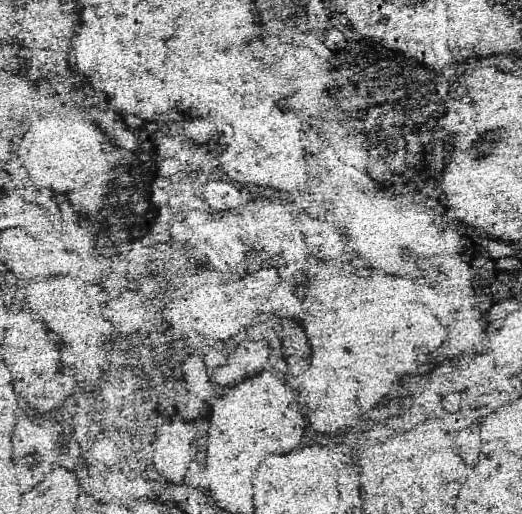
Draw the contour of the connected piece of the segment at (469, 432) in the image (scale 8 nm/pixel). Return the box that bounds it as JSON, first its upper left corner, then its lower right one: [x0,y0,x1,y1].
[454,424,480,464]

